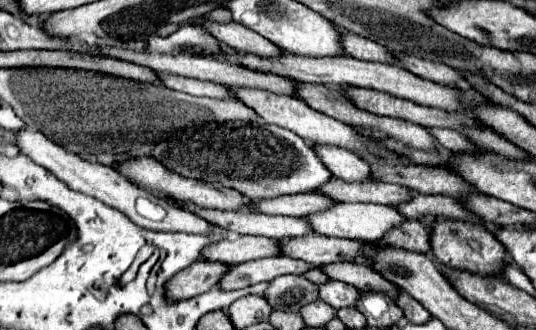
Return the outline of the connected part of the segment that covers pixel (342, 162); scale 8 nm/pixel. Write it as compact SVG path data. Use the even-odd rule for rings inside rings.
M314 144L314 150L318 152L318 156L322 156L322 160L326 160L326 166L330 168L330 172L334 172L334 176L338 176L340 180L346 180L346 182L372 180L372 168L360 156L356 156L344 148L338 148L338 146Z

